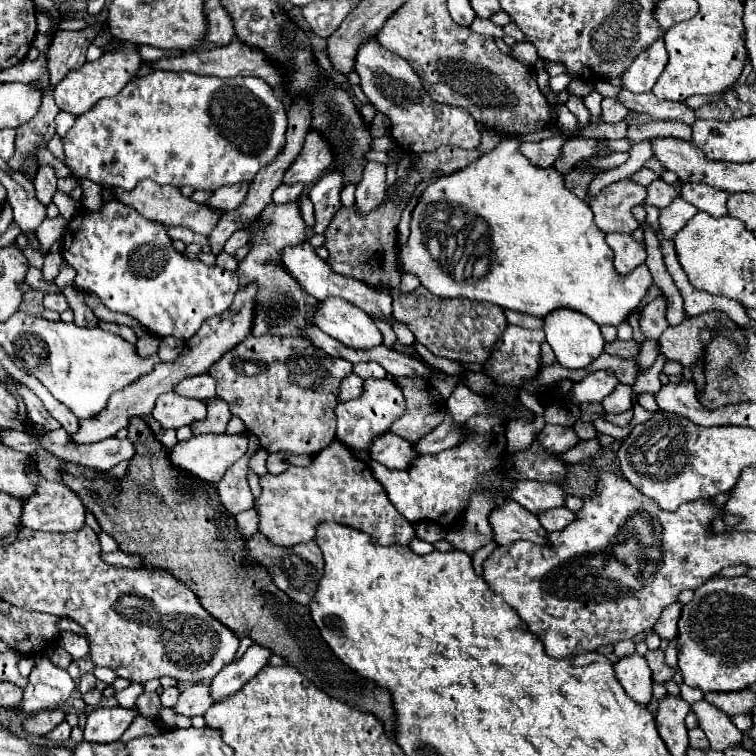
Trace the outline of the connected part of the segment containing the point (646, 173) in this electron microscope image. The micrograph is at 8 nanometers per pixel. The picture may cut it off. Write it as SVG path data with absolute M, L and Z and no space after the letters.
M642 168L642 170L638 170L638 172L634 172L632 176L628 176L626 180L630 180L630 182L636 182L636 184L642 184L642 186L648 186L652 180L656 180L658 178L658 174L656 172L652 172L650 168Z

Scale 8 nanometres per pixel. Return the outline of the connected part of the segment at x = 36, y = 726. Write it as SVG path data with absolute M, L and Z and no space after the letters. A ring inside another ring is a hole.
M42 710L38 714L30 714L28 720L24 722L24 728L28 732L34 732L34 734L48 734L52 732L52 728L56 728L62 720L64 720L64 710Z

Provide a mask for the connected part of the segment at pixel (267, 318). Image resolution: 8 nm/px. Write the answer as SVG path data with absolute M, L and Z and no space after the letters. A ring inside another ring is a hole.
M270 202L262 214L256 218L254 224L244 226L244 230L252 230L250 236L250 252L248 256L238 264L238 278L240 286L244 284L260 284L260 292L256 292L256 316L254 316L254 326L252 334L262 336L262 334L272 334L272 336L302 336L304 328L314 326L314 312L318 300L314 296L308 296L280 264L268 264L268 260L276 260L280 256L280 248L300 244L306 240L306 224L302 220L300 206L296 202L288 204L274 204Z

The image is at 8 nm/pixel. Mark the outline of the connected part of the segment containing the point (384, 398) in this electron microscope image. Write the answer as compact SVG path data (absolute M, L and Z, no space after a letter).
M390 378L382 380L366 380L364 392L360 398L348 400L344 404L336 406L336 418L338 418L338 430L336 436L340 442L348 444L348 448L364 450L370 456L370 446L376 436L382 436L390 430L392 420L400 418L404 414L404 394L400 392L400 386L394 384Z

